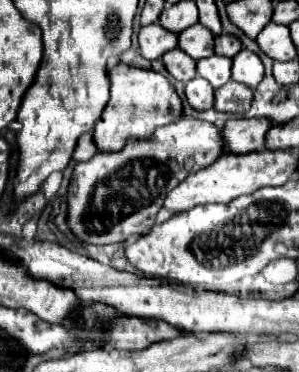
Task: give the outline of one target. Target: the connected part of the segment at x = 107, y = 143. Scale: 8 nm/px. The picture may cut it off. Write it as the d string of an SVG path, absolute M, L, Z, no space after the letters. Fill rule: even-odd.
M117 63L109 71L111 81L111 99L103 109L101 119L97 121L93 135L101 151L119 151L131 139L147 139L157 127L169 125L171 121L183 117L183 103L173 89L173 85L159 73Z

